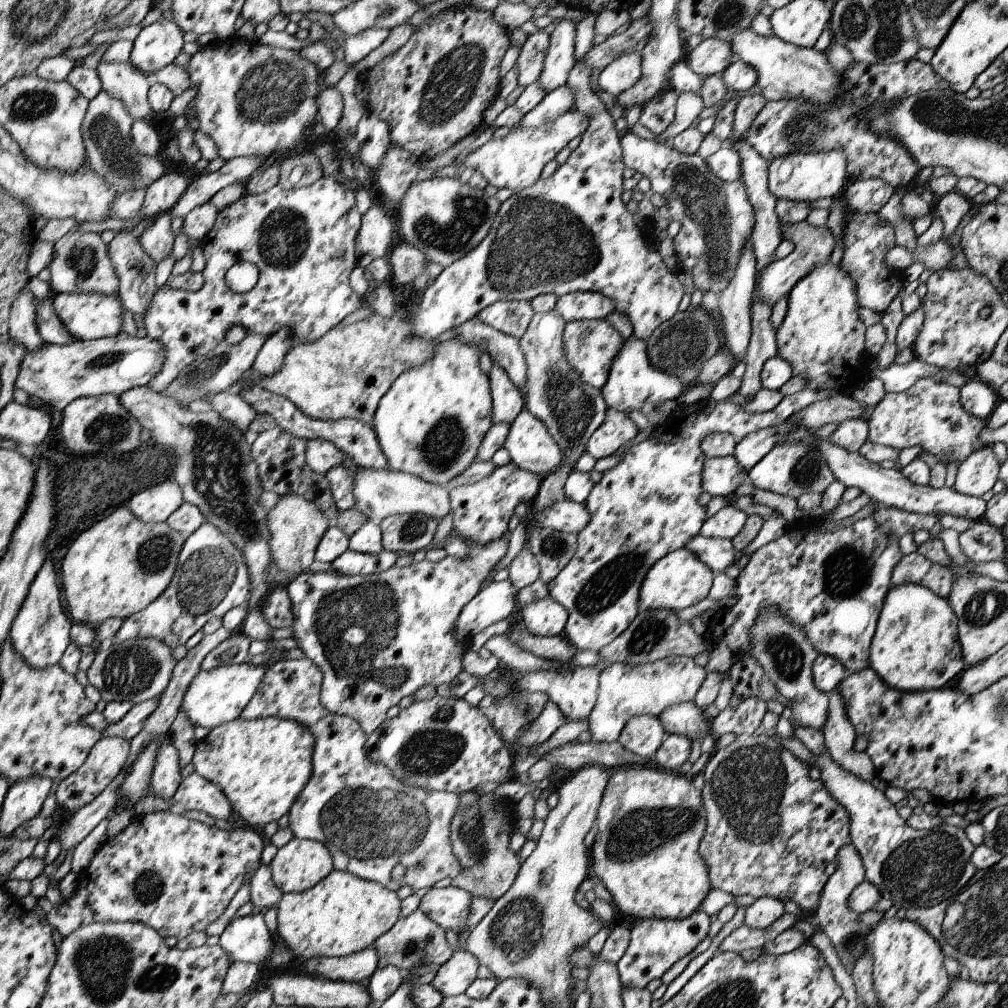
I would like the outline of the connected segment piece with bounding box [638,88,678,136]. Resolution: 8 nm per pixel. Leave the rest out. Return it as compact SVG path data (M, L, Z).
M668 88L662 95L642 107L638 122L658 136L674 120L677 97L678 93Z

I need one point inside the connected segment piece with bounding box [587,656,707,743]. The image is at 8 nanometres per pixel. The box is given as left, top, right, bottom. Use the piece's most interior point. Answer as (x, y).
(624, 691)

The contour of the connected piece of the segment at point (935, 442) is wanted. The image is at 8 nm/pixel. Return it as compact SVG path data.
M924 377L905 391L886 393L868 420L869 439L900 450L920 446L921 453L934 454L939 461L959 465L984 446L980 444L979 436L986 423L986 420L972 416L962 408L959 392L959 388L942 380Z

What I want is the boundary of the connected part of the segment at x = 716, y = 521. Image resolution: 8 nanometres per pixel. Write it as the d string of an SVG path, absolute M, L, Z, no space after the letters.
M723 507L704 521L699 533L705 537L732 540L740 532L747 518L748 515L736 507Z

